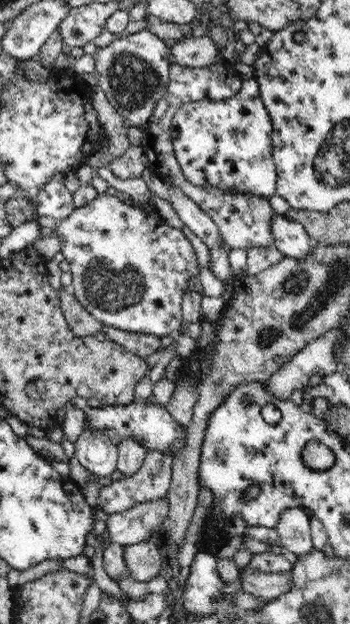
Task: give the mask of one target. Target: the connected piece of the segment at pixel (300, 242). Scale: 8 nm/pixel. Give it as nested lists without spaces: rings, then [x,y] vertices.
[[[274,212],[271,232],[274,245],[284,257],[305,259],[311,253],[313,240],[300,223],[289,221],[284,215]]]

